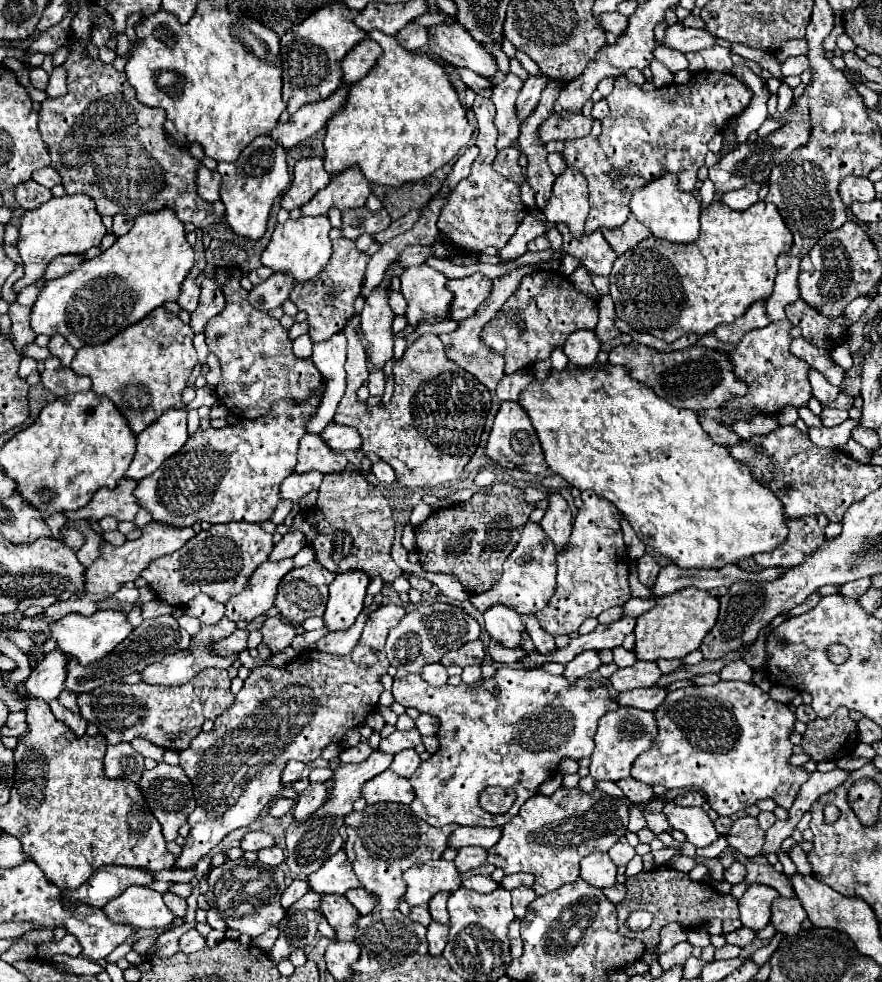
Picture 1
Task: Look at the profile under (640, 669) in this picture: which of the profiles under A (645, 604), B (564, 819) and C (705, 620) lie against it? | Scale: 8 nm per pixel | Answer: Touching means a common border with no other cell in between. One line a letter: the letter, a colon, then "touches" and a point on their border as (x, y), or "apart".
A: apart
B: apart
C: touches (646, 660)

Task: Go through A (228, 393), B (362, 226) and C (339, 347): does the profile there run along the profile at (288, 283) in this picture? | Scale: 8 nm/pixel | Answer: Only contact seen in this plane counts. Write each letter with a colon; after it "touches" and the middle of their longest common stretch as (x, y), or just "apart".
A: touches (253, 306)
B: apart
C: apart

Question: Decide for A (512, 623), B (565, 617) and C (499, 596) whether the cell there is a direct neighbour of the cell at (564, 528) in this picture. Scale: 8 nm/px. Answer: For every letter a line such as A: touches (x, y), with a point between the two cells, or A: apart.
A: apart
B: touches (568, 539)
C: touches (548, 538)

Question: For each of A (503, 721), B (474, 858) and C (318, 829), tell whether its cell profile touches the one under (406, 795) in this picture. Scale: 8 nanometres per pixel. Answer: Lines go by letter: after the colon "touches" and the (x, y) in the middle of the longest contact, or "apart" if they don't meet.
A: touches (413, 790)
B: apart
C: touches (371, 778)

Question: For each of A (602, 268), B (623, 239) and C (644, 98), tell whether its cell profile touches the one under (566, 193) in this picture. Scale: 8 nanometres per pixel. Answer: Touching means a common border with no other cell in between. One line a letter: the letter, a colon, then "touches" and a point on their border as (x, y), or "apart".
A: touches (570, 231)
B: apart
C: touches (588, 192)

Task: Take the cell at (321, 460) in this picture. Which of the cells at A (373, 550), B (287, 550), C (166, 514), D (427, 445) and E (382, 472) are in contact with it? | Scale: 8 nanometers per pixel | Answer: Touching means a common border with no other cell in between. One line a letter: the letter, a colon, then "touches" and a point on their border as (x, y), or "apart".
A: touches (335, 472)
B: apart
C: touches (297, 451)
D: apart
E: apart

